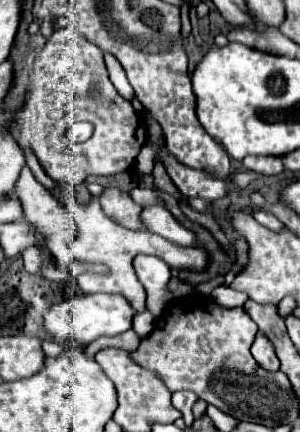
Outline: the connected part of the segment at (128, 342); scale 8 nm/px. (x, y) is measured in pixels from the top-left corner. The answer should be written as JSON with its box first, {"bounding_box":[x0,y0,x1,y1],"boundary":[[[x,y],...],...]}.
{"bounding_box":[85,328,139,356],"boundary":[[[131,328],[129,332],[125,332],[121,336],[115,336],[115,338],[99,338],[97,342],[89,344],[85,348],[85,352],[89,352],[89,356],[95,356],[95,352],[105,348],[105,346],[119,346],[119,348],[125,348],[125,350],[135,350],[139,346],[139,336]]]}

